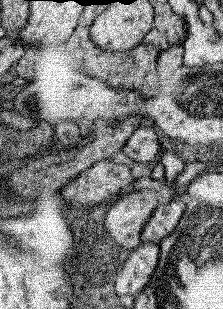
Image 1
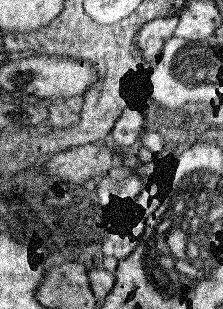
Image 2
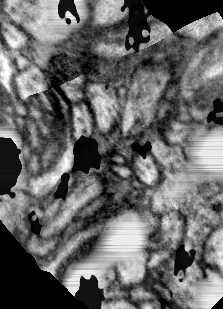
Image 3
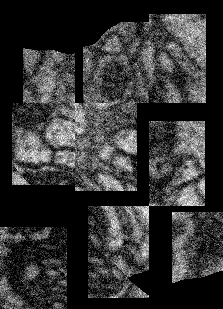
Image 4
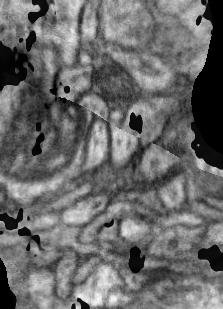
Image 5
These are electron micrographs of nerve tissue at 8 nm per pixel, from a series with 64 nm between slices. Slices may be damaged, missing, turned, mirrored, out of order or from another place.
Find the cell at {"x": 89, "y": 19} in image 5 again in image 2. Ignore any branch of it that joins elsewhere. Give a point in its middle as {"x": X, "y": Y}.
{"x": 102, "y": 282}

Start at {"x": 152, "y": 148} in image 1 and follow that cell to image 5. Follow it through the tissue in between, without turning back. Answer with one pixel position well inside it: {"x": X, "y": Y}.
{"x": 132, "y": 229}

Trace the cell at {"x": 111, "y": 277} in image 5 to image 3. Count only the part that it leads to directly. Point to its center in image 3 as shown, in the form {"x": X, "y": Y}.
{"x": 130, "y": 271}

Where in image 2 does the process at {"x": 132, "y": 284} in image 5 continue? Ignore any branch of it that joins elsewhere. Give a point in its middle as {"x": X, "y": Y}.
{"x": 151, "y": 37}

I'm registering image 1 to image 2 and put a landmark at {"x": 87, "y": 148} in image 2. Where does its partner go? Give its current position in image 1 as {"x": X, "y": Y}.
{"x": 93, "y": 170}

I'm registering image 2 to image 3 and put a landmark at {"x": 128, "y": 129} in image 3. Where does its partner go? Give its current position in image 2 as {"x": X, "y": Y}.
{"x": 110, "y": 160}

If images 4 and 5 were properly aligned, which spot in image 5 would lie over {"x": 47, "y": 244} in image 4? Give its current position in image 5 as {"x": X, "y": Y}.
{"x": 53, "y": 135}

